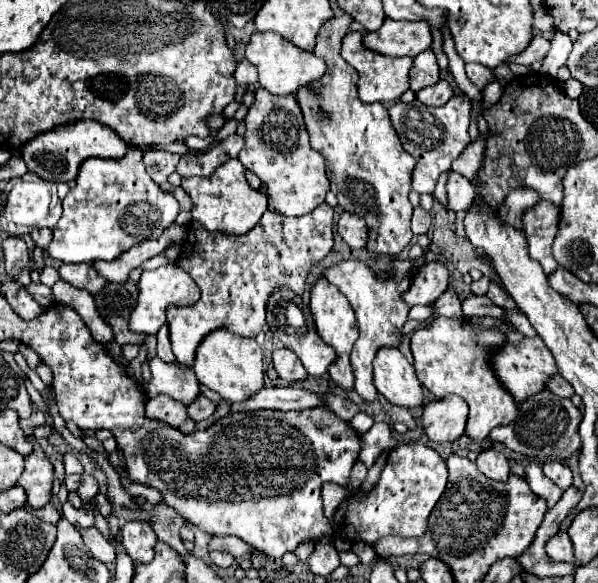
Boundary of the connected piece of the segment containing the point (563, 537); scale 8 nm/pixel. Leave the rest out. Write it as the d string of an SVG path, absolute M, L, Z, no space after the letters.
M557 532L547 542L545 550L547 550L547 556L555 562L571 562L571 564L579 566L579 560L575 560L575 556L573 556L573 544L571 544L567 532Z

